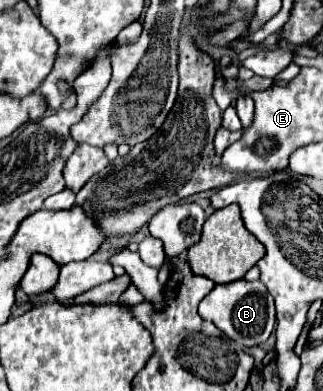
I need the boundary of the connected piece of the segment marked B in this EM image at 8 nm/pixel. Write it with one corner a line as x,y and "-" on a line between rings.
236,280
228,284
216,284
210,294
204,296
204,300
198,306
198,314
206,320
210,320
218,330
222,330
230,340
234,340
240,346
260,346
266,342
274,330
276,324
276,312
274,312
274,298
268,294
266,286
246,280

